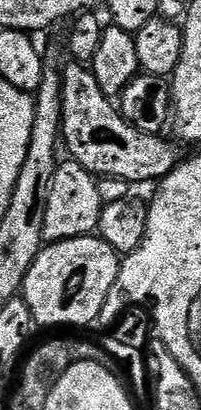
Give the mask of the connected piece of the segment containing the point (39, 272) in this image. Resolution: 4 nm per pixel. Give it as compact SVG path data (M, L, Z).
M88 236L44 245L25 284L21 297L31 309L32 319L43 326L87 326L101 318L109 288L117 280L120 255L101 237Z

